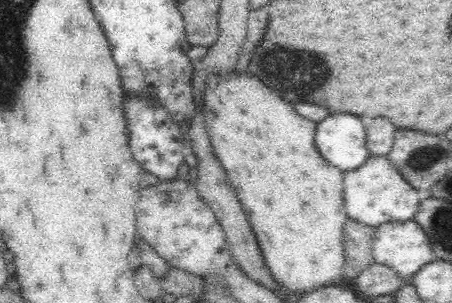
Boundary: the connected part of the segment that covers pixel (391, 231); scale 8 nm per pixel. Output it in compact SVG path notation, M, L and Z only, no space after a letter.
M413 219L374 228L372 256L374 262L389 266L405 279L435 259L424 229Z

